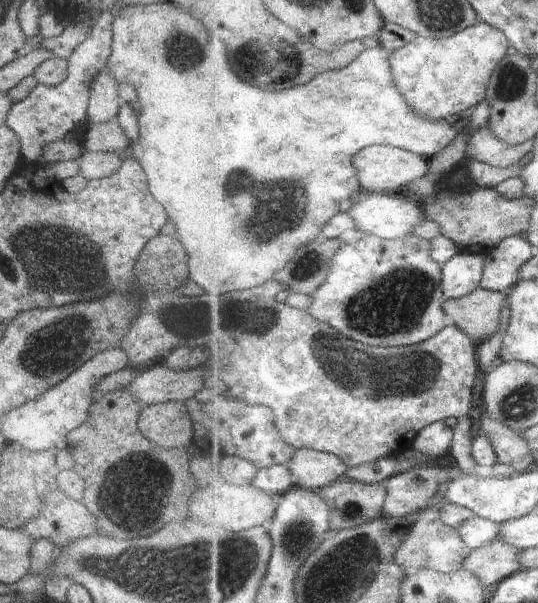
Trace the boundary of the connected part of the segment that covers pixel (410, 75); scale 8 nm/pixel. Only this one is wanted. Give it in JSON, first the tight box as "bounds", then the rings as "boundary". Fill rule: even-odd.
{"bounds":[392,21,509,118],"boundary":[[[480,21],[446,40],[417,36],[408,46],[392,54],[396,82],[412,106],[430,118],[450,118],[487,100],[489,84],[500,62],[509,54],[508,35],[498,27]]]}

